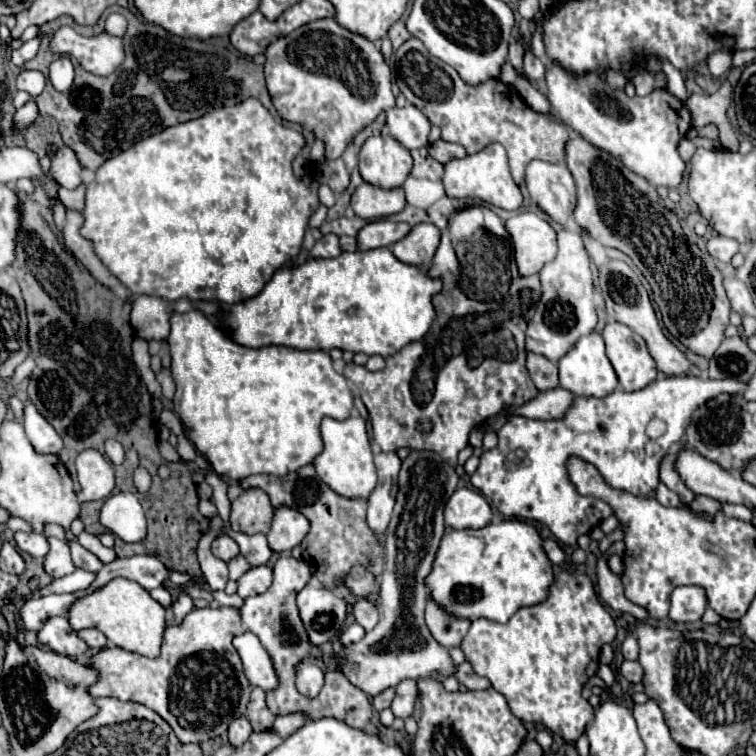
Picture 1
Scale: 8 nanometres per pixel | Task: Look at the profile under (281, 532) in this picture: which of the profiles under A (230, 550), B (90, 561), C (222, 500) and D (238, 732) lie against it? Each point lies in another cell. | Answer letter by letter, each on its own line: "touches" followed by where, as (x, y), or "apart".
A: apart
B: apart
C: apart
D: apart

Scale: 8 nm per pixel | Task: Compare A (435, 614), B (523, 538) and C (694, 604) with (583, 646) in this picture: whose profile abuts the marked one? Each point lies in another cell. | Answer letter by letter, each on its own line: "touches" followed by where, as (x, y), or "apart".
A: touches (465, 633)
B: touches (520, 608)
C: apart

